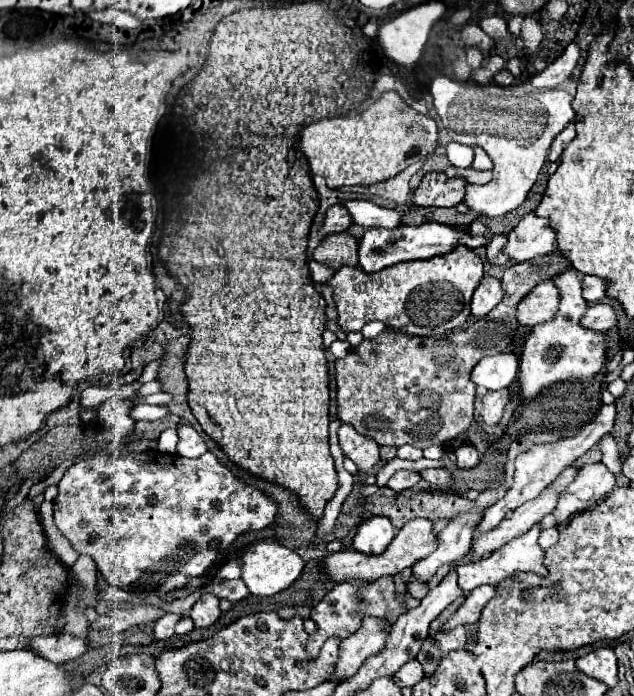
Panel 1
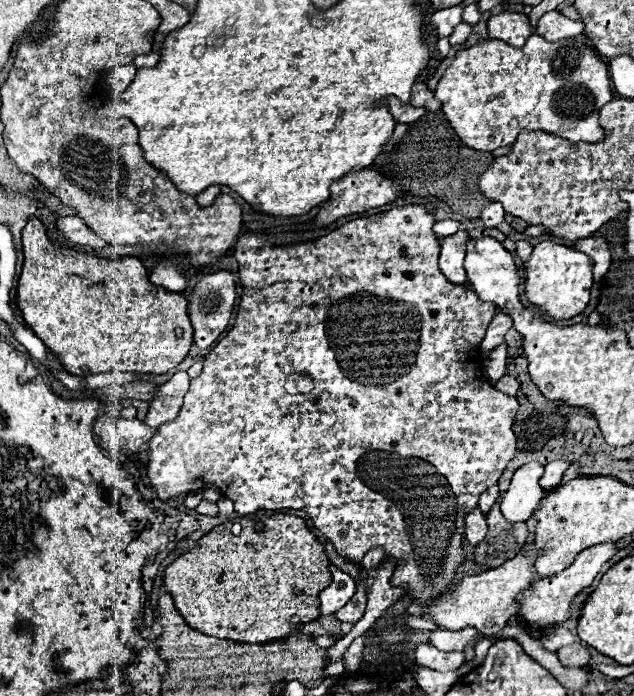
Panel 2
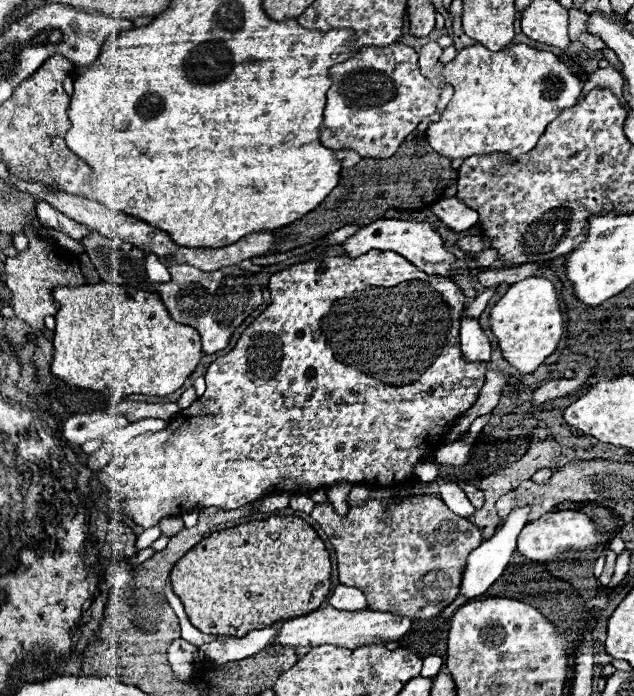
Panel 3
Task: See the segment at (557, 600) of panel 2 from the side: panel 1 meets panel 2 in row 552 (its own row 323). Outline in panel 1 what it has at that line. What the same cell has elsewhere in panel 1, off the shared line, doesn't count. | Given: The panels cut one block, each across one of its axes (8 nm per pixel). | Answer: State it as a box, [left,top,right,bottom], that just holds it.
[580,304,616,332]

